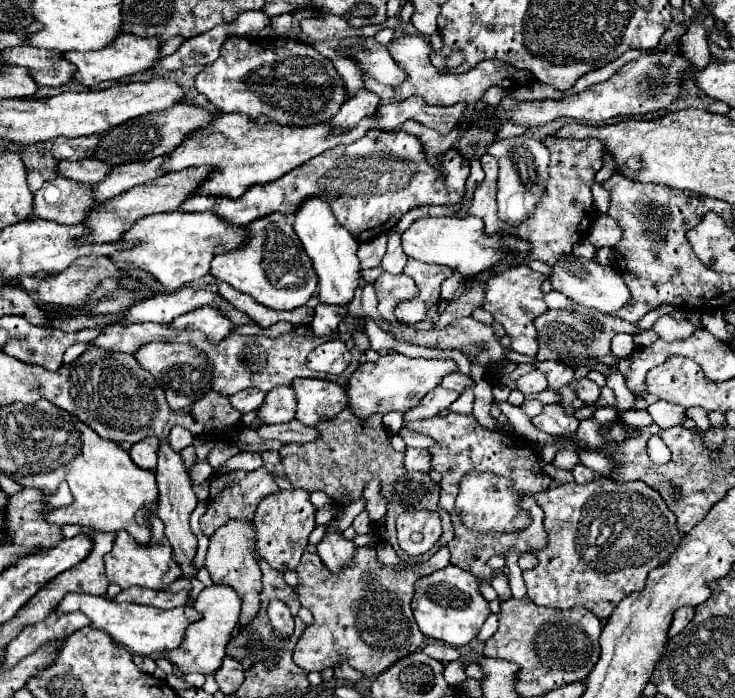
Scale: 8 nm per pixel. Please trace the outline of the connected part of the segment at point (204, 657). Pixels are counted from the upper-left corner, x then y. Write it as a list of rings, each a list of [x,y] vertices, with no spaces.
[[[209,586],[209,588],[203,588],[203,592],[197,596],[197,602],[193,604],[193,608],[197,608],[203,614],[203,618],[187,628],[185,640],[179,650],[165,652],[163,656],[171,660],[175,666],[179,666],[183,674],[191,674],[191,672],[213,674],[221,666],[221,660],[225,658],[225,646],[231,640],[233,628],[239,622],[241,598],[229,586]]]

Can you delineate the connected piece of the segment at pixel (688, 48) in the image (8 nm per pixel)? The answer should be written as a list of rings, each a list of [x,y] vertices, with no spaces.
[[[703,16],[693,20],[687,34],[683,34],[679,38],[679,48],[681,48],[681,54],[687,60],[691,60],[695,70],[703,70],[705,66],[709,66],[711,52],[709,52],[709,46],[707,46],[705,28],[703,28]]]

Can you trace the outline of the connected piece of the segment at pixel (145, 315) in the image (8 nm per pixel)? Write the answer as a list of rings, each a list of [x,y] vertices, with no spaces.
[[[185,286],[173,294],[157,294],[155,298],[149,298],[149,300],[135,304],[127,312],[127,316],[125,316],[127,322],[123,322],[123,324],[133,324],[133,322],[169,324],[173,318],[187,314],[195,308],[201,308],[205,304],[219,308],[235,326],[251,324],[251,320],[243,312],[239,312],[237,308],[227,304],[219,294],[213,294],[213,292],[203,290],[203,288],[191,288],[191,286]]]

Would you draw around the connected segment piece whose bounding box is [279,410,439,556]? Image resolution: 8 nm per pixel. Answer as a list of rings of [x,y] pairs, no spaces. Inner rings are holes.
[[[343,410],[333,420],[325,420],[317,426],[321,436],[309,444],[287,444],[283,446],[281,458],[287,478],[293,488],[303,488],[307,492],[325,492],[341,506],[351,500],[359,500],[363,488],[369,480],[379,478],[383,482],[383,496],[387,498],[387,512],[383,520],[379,520],[379,534],[385,542],[389,542],[397,554],[401,556],[401,548],[397,544],[395,534],[395,518],[401,512],[409,510],[437,510],[439,506],[439,484],[435,484],[429,474],[409,472],[403,466],[403,454],[391,446],[391,432],[383,426],[381,416],[371,416],[367,420],[359,420],[349,410]]]

